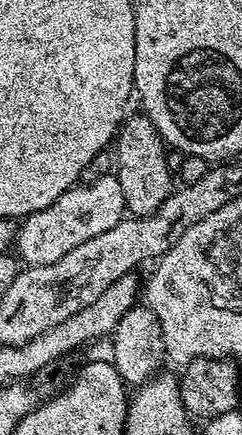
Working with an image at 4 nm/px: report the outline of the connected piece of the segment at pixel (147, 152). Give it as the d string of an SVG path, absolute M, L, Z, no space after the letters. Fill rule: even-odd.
M143 112L130 113L122 121L115 135L115 173L119 188L123 188L123 200L130 215L142 218L155 212L175 189L169 175L171 163L166 158L167 147L159 136L155 124Z

